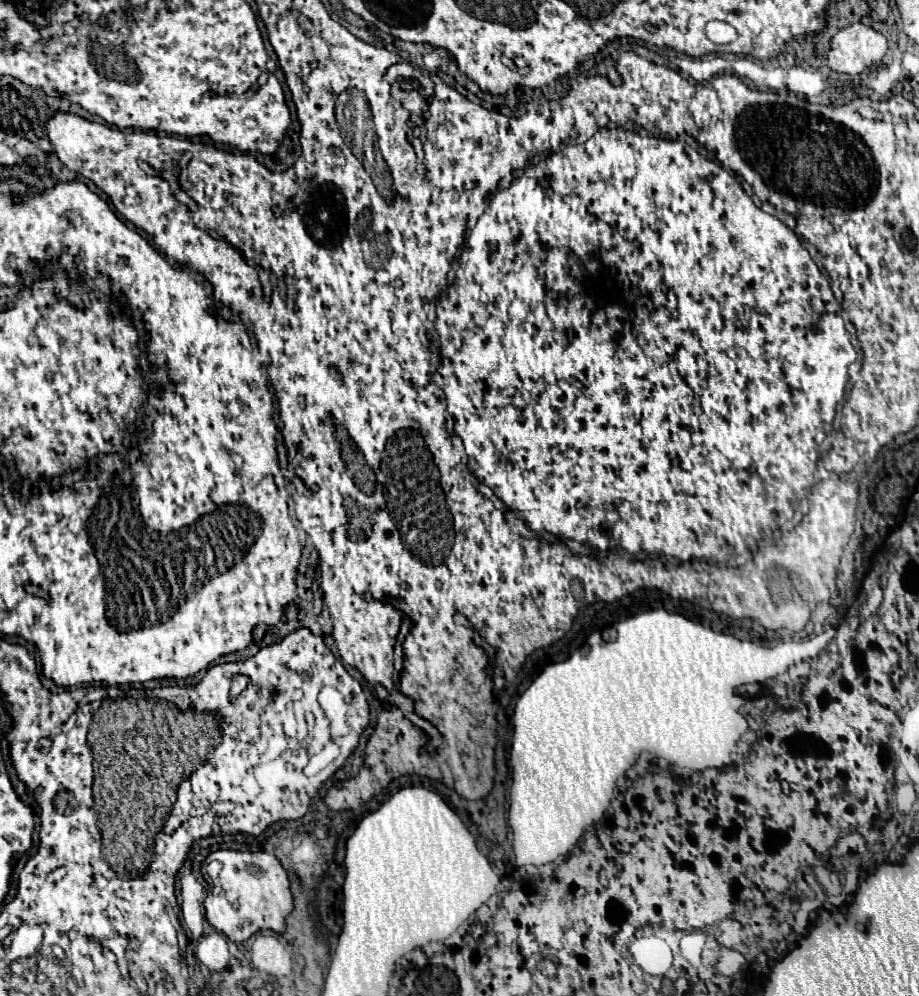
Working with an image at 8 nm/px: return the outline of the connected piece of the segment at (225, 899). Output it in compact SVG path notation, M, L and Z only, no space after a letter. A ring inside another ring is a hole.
M219 849L209 853L205 859L223 861L223 871L219 873L221 893L209 891L205 899L207 921L217 931L227 935L235 943L247 941L259 929L273 929L277 933L283 931L285 917L293 909L293 895L289 891L287 873L275 855L265 851L251 853L251 851Z

